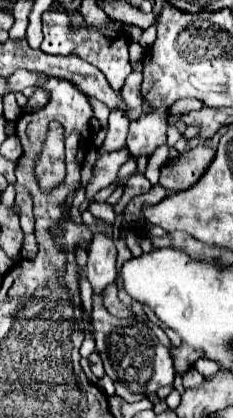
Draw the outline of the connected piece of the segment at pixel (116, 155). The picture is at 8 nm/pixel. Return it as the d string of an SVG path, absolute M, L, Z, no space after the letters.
M120 148L120 150L116 150L116 152L104 154L104 156L96 162L94 172L92 172L92 178L90 178L90 182L86 184L86 188L84 188L88 202L94 202L94 196L96 196L102 188L108 188L108 186L114 182L116 174L118 174L118 168L120 168L128 158L130 158L128 148Z

